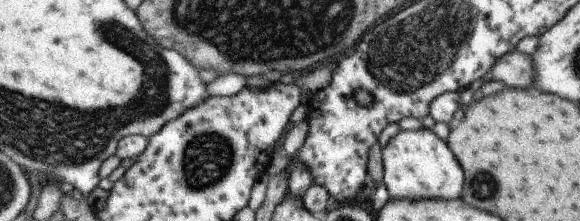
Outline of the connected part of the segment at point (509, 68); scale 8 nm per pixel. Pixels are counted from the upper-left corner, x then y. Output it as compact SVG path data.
M511 52L497 60L497 64L483 76L483 82L495 80L507 82L509 86L531 88L535 84L535 66L533 58L523 52Z

